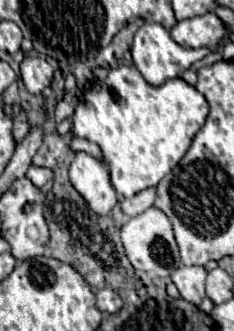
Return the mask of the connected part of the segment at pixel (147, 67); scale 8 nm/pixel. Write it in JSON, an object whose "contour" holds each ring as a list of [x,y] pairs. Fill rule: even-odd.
{"contour":[[[145,22],[133,36],[133,44],[131,44],[131,54],[133,54],[133,64],[135,68],[143,74],[143,78],[153,84],[153,86],[159,86],[163,84],[165,80],[169,78],[177,78],[181,76],[193,62],[201,60],[203,56],[207,56],[211,50],[209,48],[197,48],[197,50],[191,50],[191,48],[183,48],[179,46],[171,36],[169,32],[161,26],[161,24],[155,24],[155,22]]]}

